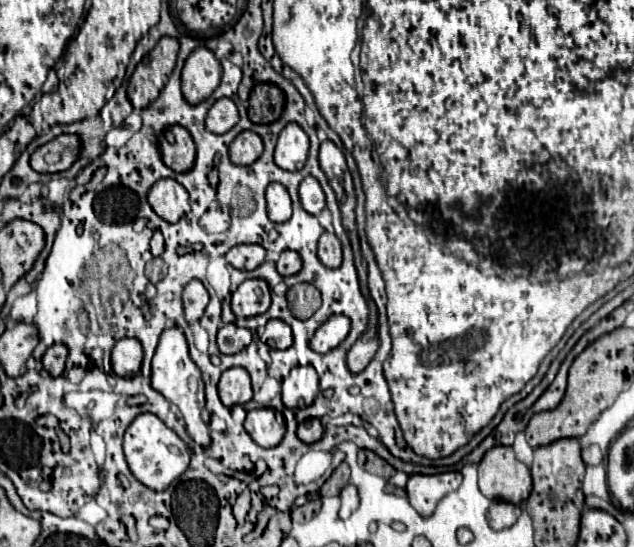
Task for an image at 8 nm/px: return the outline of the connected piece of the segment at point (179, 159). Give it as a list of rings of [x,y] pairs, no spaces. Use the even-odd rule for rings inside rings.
[[[180,125],[166,127],[162,131],[162,135],[158,137],[158,147],[162,153],[162,161],[170,169],[174,169],[178,173],[192,169],[196,149],[194,149],[194,141],[192,141],[192,135],[188,133],[188,129],[184,129]]]

